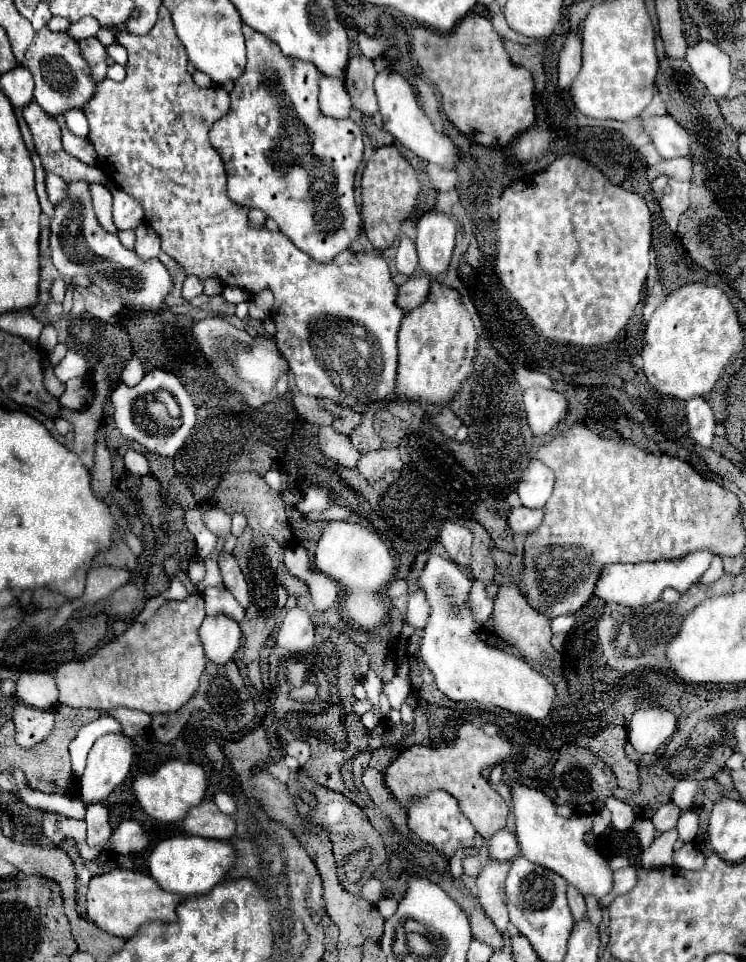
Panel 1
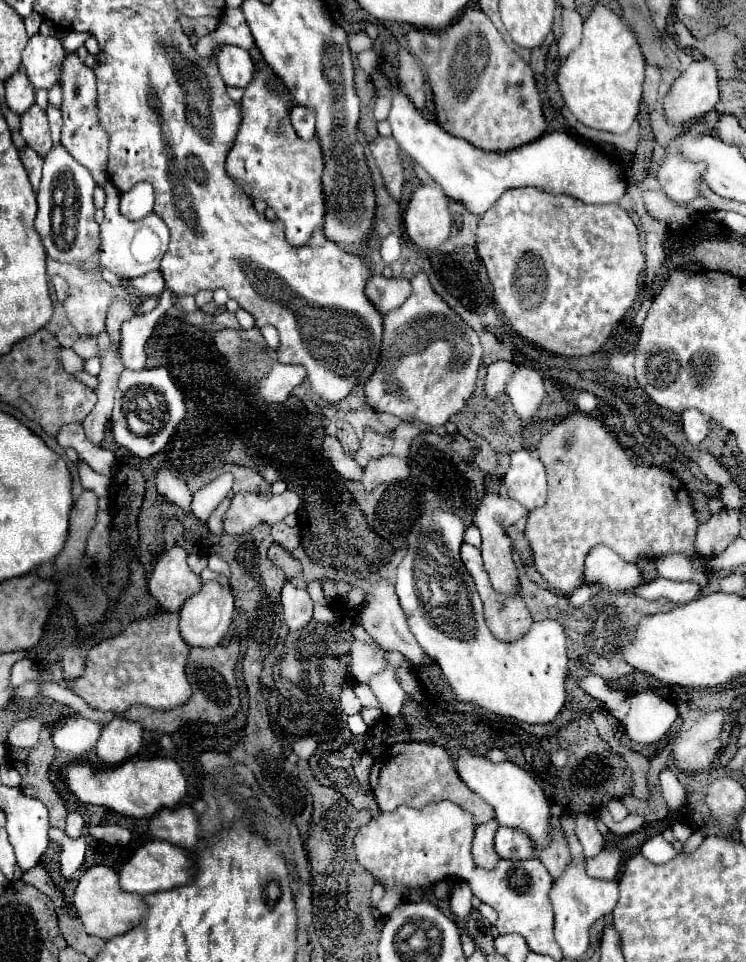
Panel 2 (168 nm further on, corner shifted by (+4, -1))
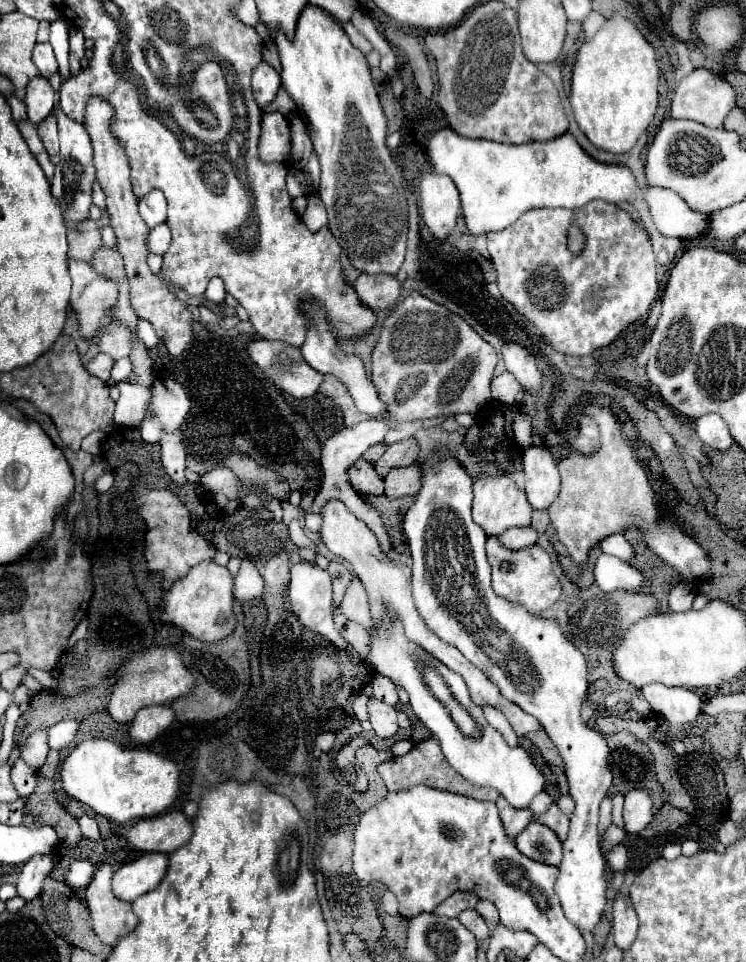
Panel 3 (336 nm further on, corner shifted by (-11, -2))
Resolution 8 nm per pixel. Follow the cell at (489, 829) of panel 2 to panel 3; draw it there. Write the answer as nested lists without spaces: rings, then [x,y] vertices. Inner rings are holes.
[[[499,797],[499,801],[497,801],[497,809],[499,809],[499,817],[501,817],[503,829],[507,831],[509,839],[515,839],[515,835],[521,829],[525,829],[529,825],[529,821],[533,819],[529,809],[523,809],[523,811],[513,809],[513,807],[509,807],[509,803],[503,797]]]

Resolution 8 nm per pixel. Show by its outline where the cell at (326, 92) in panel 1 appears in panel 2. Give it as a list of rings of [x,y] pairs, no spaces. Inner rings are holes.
[[[306,108],[302,112],[292,112],[292,126],[302,140],[310,140],[314,136],[314,112]]]

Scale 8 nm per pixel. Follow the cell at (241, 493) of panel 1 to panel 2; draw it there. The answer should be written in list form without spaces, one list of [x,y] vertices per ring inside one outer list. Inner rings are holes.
[[[232,464],[230,472],[234,474],[234,492],[260,492],[262,496],[270,496],[270,484],[252,468]]]

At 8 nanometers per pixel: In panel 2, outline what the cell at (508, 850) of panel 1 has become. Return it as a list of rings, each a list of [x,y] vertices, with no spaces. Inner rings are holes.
[[[500,826],[496,832],[496,852],[500,858],[510,858],[510,860],[526,860],[536,856],[536,848],[532,838],[516,828],[504,828]]]

